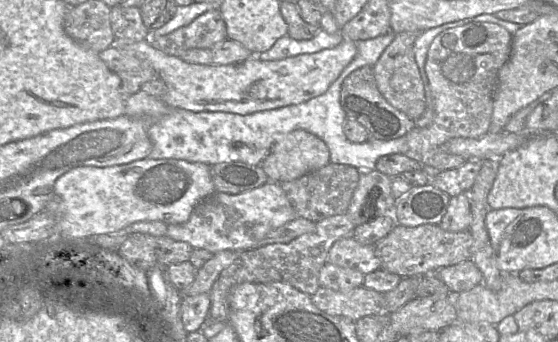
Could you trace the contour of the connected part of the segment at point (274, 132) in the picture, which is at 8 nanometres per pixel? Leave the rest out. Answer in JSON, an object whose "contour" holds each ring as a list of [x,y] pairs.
{"contour":[[[391,31],[375,38],[355,41],[356,56],[329,86],[327,91],[300,104],[247,115],[228,112],[193,112],[170,107],[160,98],[154,97],[141,89],[135,94],[126,96],[125,115],[146,117],[151,120],[148,135],[153,149],[149,157],[153,159],[180,159],[188,162],[204,163],[209,166],[223,162],[261,165],[281,134],[302,129],[318,136],[326,143],[330,152],[330,162],[372,171],[376,169],[376,162],[380,157],[405,153],[406,137],[404,135],[394,140],[369,138],[363,143],[350,142],[343,130],[346,114],[340,104],[341,87],[344,80],[353,71],[364,66],[374,66],[384,50],[391,44],[395,35]]]}

